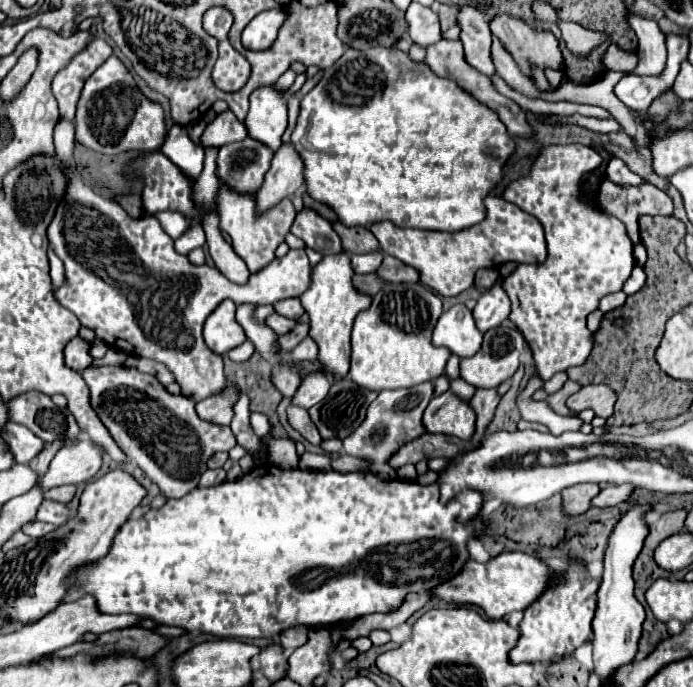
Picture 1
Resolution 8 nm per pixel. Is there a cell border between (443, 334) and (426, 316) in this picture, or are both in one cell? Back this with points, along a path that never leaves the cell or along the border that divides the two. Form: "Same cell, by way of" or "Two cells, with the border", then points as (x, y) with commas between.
Two cells, with the border (443, 309), (441, 317), (438, 319), (437, 325), (433, 330), (432, 341), (435, 346), (445, 346), (445, 348), (449, 348), (452, 354)

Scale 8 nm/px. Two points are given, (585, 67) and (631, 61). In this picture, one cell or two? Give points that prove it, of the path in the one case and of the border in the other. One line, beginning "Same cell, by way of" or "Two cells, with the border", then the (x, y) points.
Two cells, with the border (606, 71), (606, 66), (603, 62), (603, 56), (607, 51), (609, 43)

